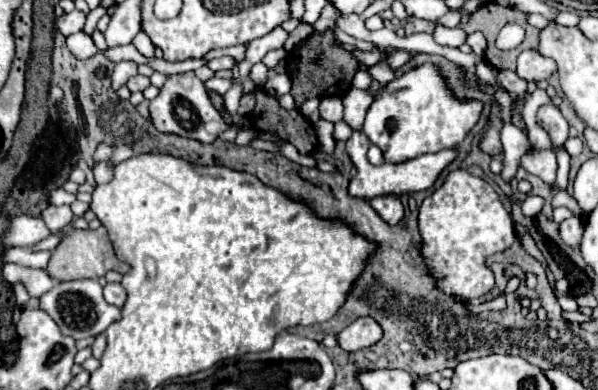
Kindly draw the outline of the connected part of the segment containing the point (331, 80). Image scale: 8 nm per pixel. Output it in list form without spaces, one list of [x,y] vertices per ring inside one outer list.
[[[310,36],[304,42],[304,46],[288,52],[288,56],[286,56],[286,72],[292,80],[292,92],[290,94],[294,96],[296,106],[306,102],[308,98],[322,98],[322,96],[334,96],[334,94],[344,96],[350,90],[352,76],[360,68],[358,60],[350,52],[344,52],[342,48],[338,48],[334,44],[328,44],[322,48],[318,44],[320,40],[322,40],[320,36]]]

